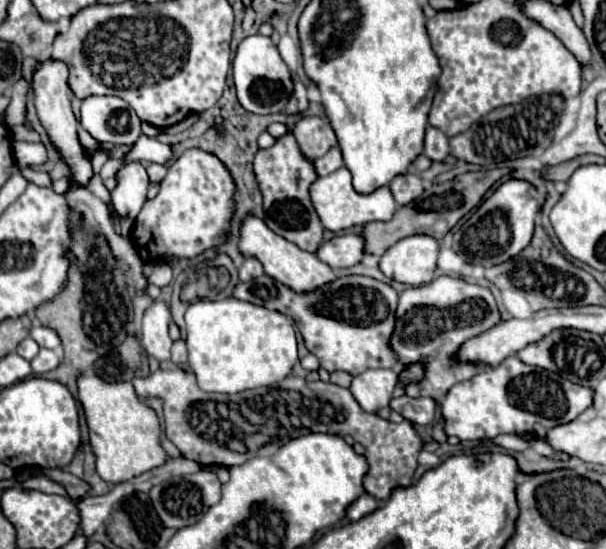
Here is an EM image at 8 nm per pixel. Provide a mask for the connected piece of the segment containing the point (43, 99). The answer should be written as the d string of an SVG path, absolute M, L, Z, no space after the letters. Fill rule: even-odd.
M43 61L41 67L33 75L33 93L35 93L35 109L41 125L47 131L51 145L59 151L63 161L67 163L71 175L71 187L85 187L93 179L93 167L85 149L79 143L77 135L77 119L71 109L71 89L67 85L67 65L63 61Z

